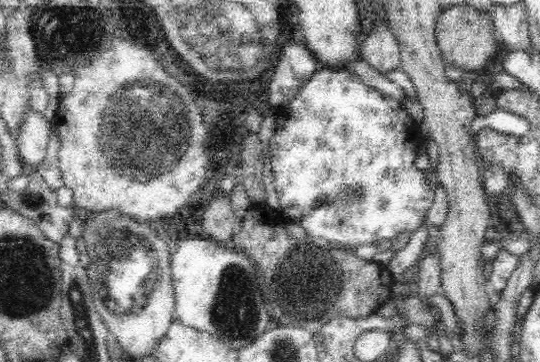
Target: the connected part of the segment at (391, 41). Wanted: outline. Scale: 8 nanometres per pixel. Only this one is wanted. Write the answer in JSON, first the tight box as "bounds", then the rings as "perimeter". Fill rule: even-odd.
{"bounds":[358,19,402,75],"perimeter":[[[384,19],[376,23],[376,27],[370,31],[370,35],[360,37],[358,55],[370,67],[378,69],[378,73],[382,73],[382,75],[386,75],[390,71],[398,71],[400,63],[402,63],[402,53],[400,53],[396,35],[392,33],[390,25]]]}

